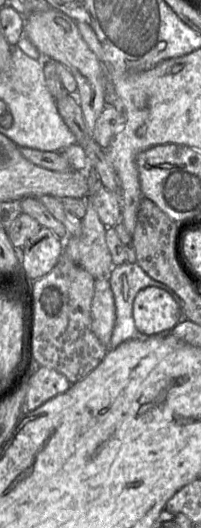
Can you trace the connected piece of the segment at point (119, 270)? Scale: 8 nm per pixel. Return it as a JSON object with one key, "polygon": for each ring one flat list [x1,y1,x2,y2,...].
{"polygon":[[125,262,120,266,113,266,108,276,108,280,114,296,116,319,112,336,107,347,107,351,118,347,121,343,125,341,134,339,139,336,133,319,133,301,137,293,142,289,145,289,147,287,158,287,166,291,169,295,171,294,180,303,182,311,182,301,179,296,176,295,174,291,167,285,150,278,136,262]]}

